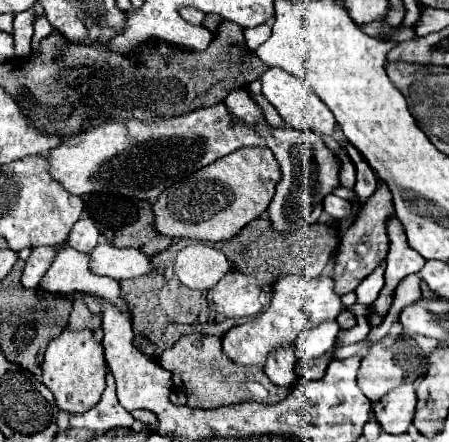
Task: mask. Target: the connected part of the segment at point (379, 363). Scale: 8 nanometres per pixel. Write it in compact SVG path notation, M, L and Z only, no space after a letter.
M372 344L368 354L362 358L358 386L368 400L376 402L386 392L402 384L404 378L418 378L420 374L420 364L406 364L406 360L398 360L396 354L382 344Z

